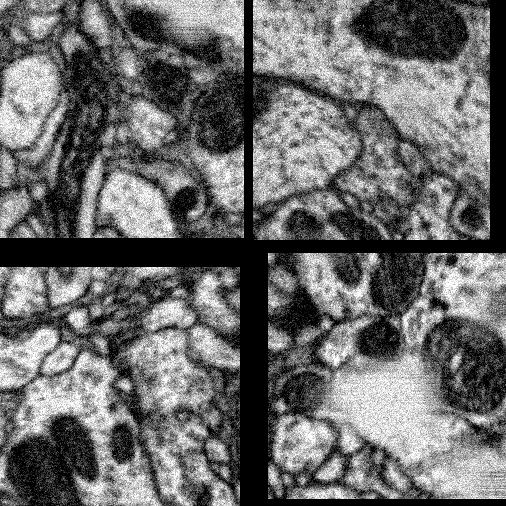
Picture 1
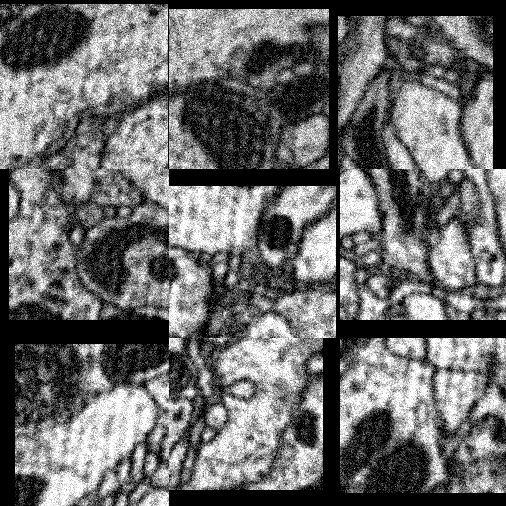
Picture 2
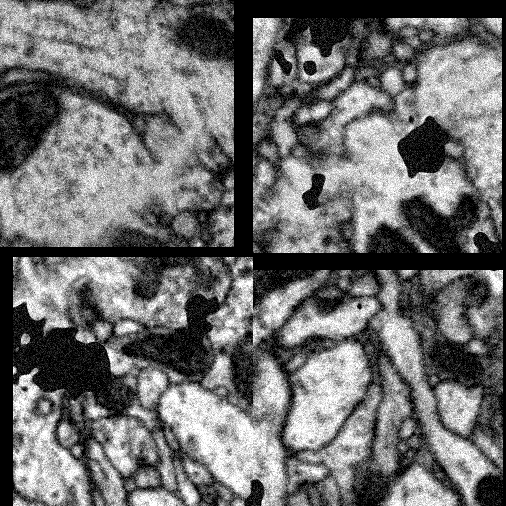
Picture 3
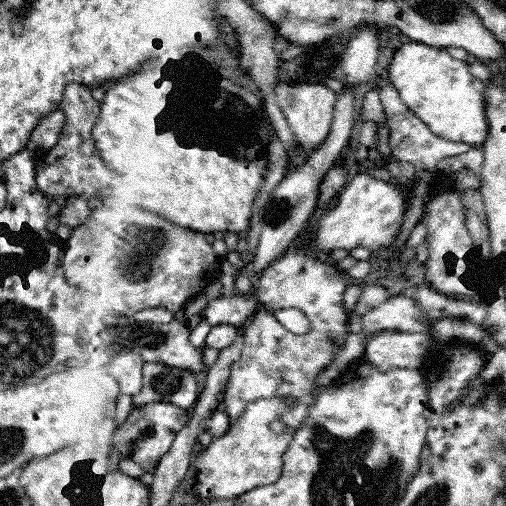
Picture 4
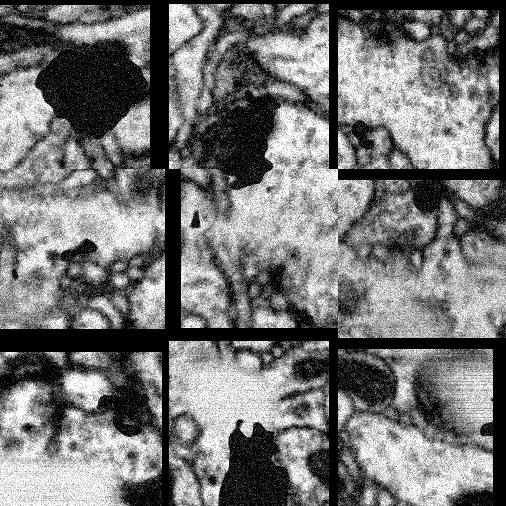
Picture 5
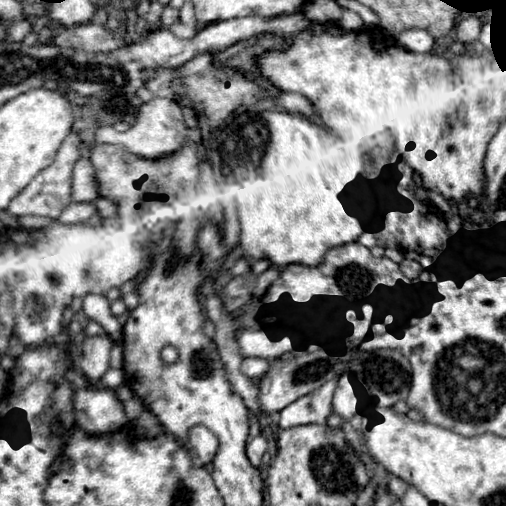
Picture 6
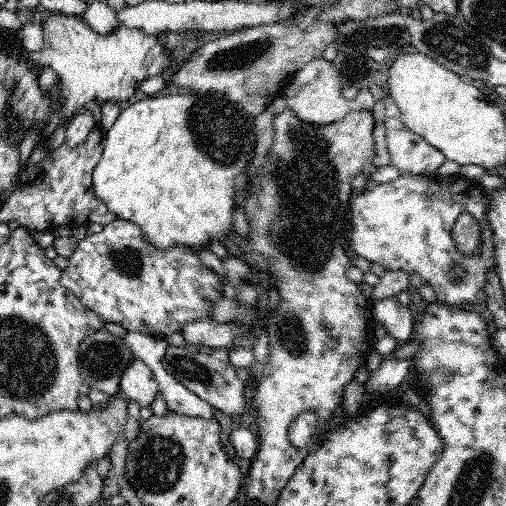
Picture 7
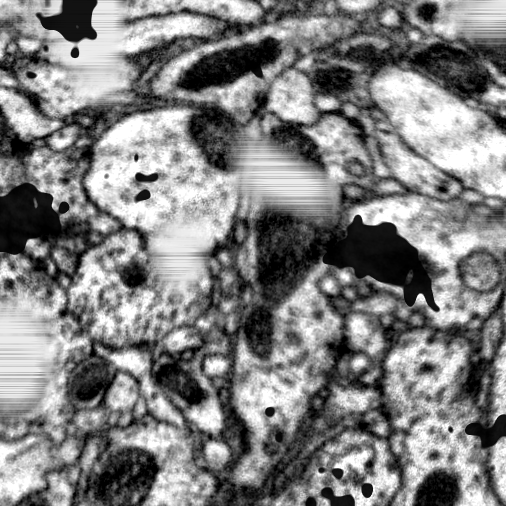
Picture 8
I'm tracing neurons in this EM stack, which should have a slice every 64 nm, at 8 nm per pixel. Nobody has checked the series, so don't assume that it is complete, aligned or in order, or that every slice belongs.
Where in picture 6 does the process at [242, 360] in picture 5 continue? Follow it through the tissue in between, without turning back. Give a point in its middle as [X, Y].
[254, 368]

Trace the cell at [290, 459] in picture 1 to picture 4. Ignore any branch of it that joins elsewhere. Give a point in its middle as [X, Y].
[149, 431]

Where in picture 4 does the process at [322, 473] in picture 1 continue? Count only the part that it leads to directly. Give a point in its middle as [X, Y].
[127, 467]

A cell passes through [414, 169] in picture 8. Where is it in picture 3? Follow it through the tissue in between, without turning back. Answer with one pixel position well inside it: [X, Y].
[354, 445]

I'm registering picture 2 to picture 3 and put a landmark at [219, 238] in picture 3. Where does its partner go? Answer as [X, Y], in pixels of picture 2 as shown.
[55, 230]

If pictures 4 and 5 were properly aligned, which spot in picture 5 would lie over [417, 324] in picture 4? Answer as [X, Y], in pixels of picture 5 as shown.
[65, 360]

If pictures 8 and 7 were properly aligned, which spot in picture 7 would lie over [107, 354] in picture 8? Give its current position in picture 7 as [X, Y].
[113, 334]

